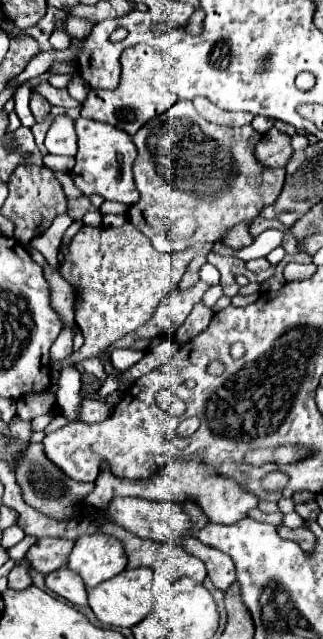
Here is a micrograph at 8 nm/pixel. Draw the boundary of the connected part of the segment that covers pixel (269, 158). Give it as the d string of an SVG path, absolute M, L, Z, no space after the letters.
M274 127L262 135L256 147L256 157L266 167L284 167L292 157L292 153L294 153L294 147L290 145L290 137L280 133Z

